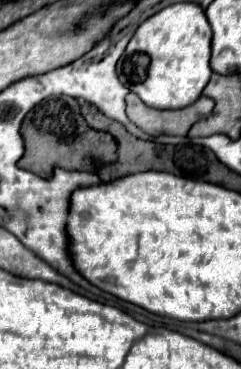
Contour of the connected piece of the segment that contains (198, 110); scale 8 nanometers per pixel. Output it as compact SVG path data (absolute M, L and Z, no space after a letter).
M128 93L126 97L128 119L148 135L186 135L188 129L212 109L214 101L208 97L200 97L196 103L188 105L188 109L176 111L148 109L134 93Z

